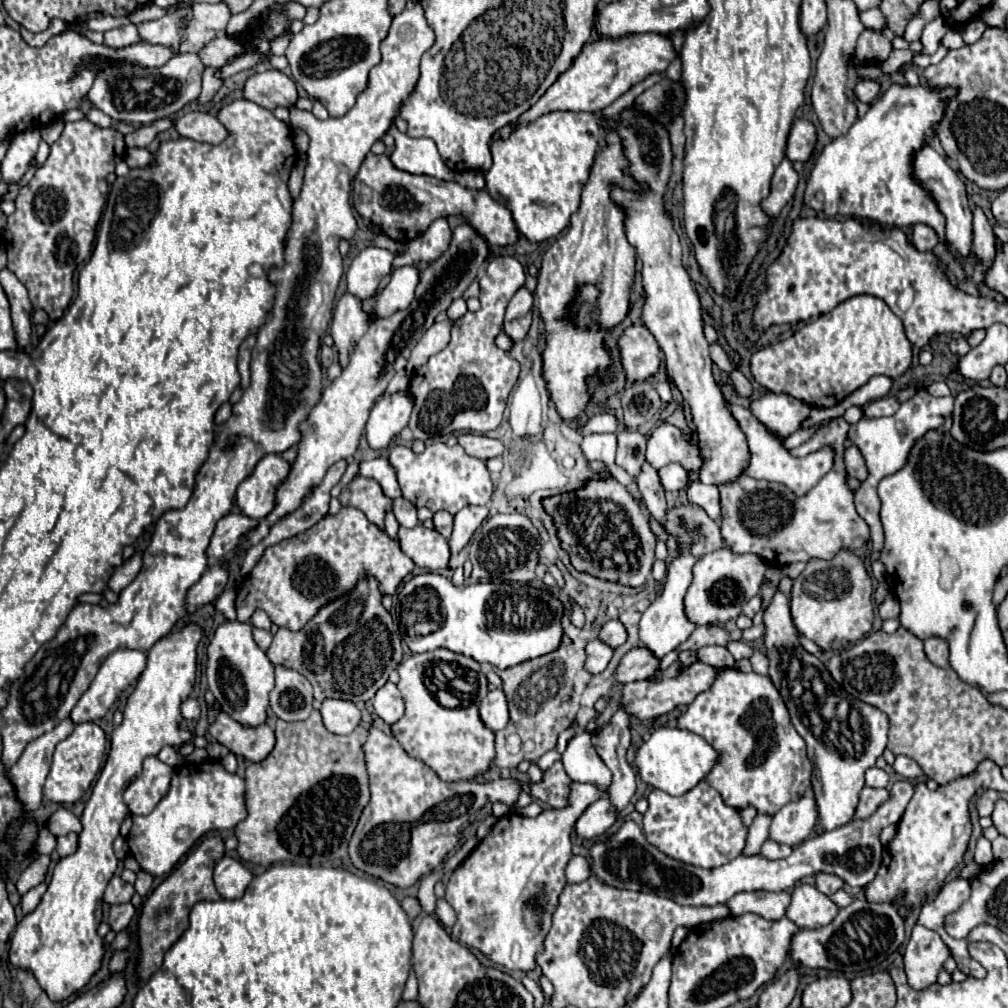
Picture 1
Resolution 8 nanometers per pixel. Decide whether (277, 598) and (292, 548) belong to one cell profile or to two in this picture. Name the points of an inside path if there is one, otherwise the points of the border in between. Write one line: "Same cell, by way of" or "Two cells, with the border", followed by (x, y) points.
Same cell, by way of (281, 595), (288, 561)

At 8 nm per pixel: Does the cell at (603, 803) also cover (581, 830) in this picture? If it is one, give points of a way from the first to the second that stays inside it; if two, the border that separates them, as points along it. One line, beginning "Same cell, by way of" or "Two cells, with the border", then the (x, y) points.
Same cell, by way of (594, 819)

